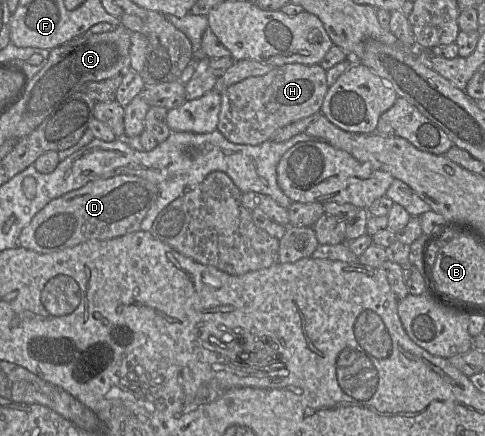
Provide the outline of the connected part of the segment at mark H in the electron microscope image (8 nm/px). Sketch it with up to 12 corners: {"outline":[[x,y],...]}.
{"outline":[[320,64],[274,67],[221,93],[217,129],[259,145],[320,113]]}

